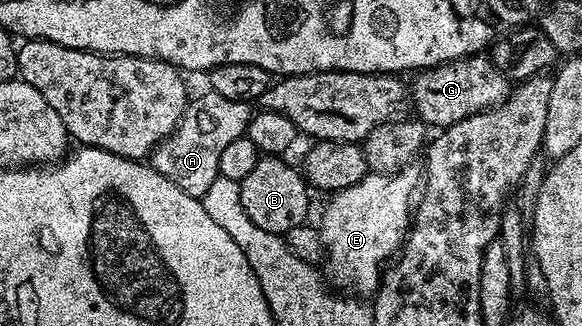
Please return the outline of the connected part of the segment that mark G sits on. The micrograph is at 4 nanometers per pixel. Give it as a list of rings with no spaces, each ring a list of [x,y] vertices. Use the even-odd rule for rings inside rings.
[[[477,54],[475,56],[464,56],[460,60],[452,60],[449,64],[439,64],[436,68],[426,68],[415,73],[414,79],[416,81],[413,84],[410,84],[410,100],[413,100],[416,103],[416,112],[415,115],[419,119],[423,120],[425,125],[433,126],[432,124],[437,124],[437,129],[443,130],[451,126],[451,124],[457,124],[459,120],[464,120],[467,116],[473,116],[479,112],[484,112],[487,108],[494,108],[497,104],[502,103],[502,101],[508,97],[510,91],[510,76],[509,73],[503,72],[496,63],[491,60],[487,55]]]

